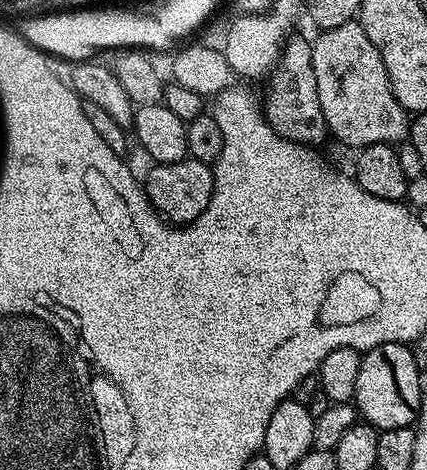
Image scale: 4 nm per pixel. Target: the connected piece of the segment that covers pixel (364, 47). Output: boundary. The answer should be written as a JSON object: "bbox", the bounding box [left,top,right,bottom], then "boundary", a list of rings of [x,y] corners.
{"bbox":[312,21,411,149],"boundary":[[[356,21],[336,25],[336,29],[328,29],[319,34],[319,39],[313,40],[312,65],[316,73],[316,89],[320,93],[320,109],[324,113],[326,130],[331,136],[335,135],[346,147],[361,149],[371,147],[377,143],[388,143],[398,145],[405,140],[410,133],[411,116],[396,101],[396,97],[390,88],[388,73],[384,69],[384,61],[368,41],[368,33]]]}

